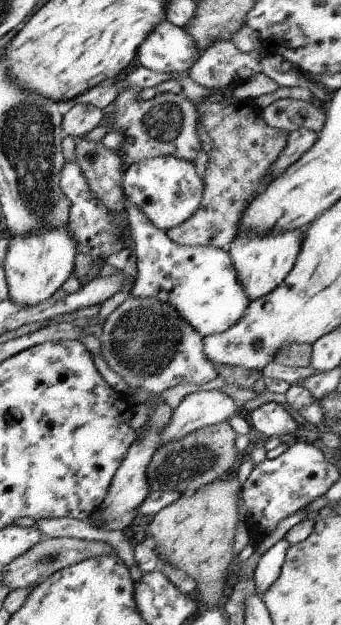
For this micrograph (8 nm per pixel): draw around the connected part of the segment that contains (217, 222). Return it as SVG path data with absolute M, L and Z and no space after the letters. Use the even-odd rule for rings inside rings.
M235 87L208 89L210 95L198 107L195 107L199 125L214 141L214 149L212 149L212 155L207 161L207 168L204 173L205 189L200 207L190 219L166 231L168 237L178 245L226 249L240 229L240 219L242 219L242 213L248 207L248 203L251 203L252 199L271 182L270 167L286 147L288 131L266 125L266 121L262 119L263 109L255 102L242 102L236 99L234 90Z

